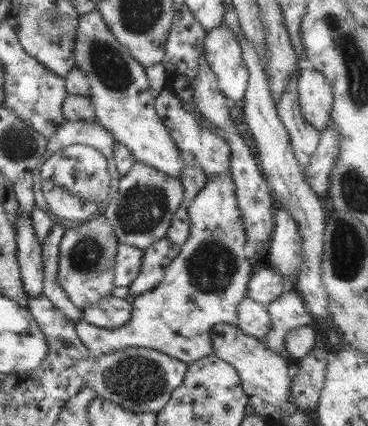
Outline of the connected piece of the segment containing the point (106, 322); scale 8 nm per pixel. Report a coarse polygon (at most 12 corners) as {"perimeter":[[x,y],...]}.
{"perimeter":[[110,295],[83,309],[99,328],[126,325],[134,307]]}

